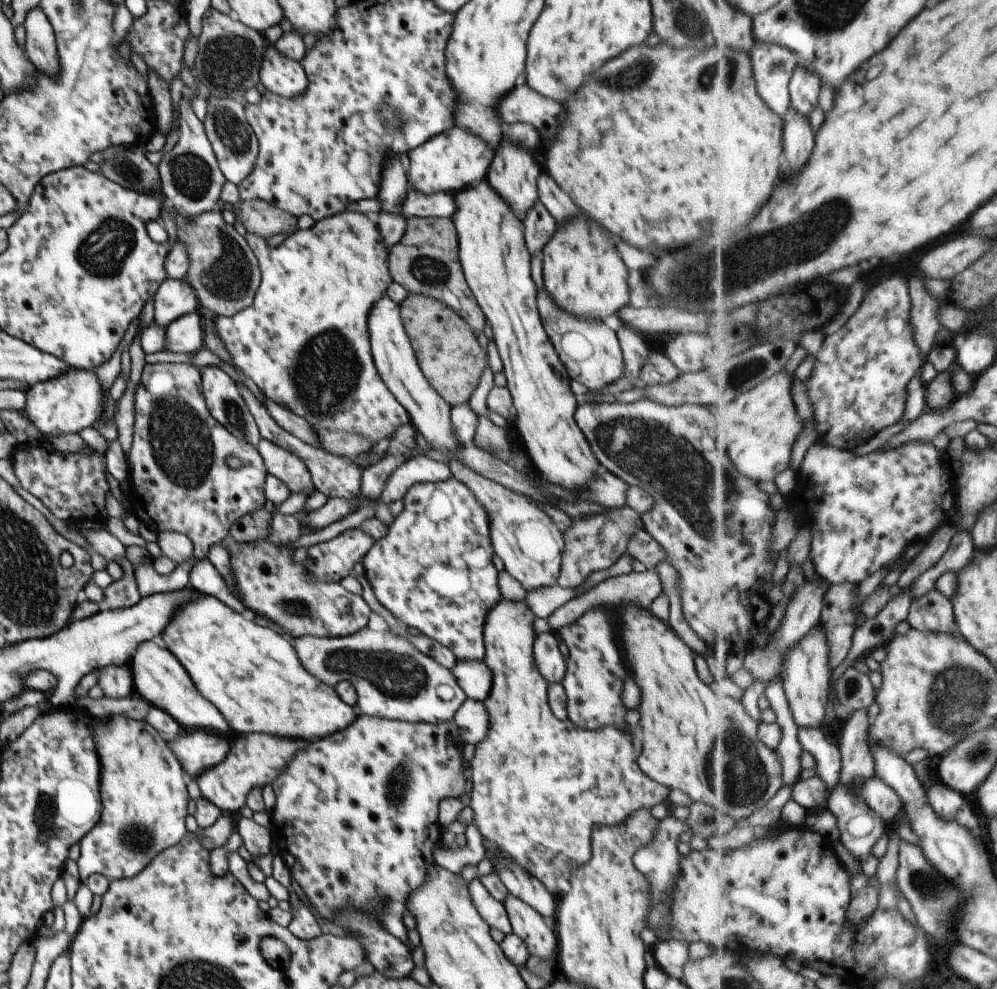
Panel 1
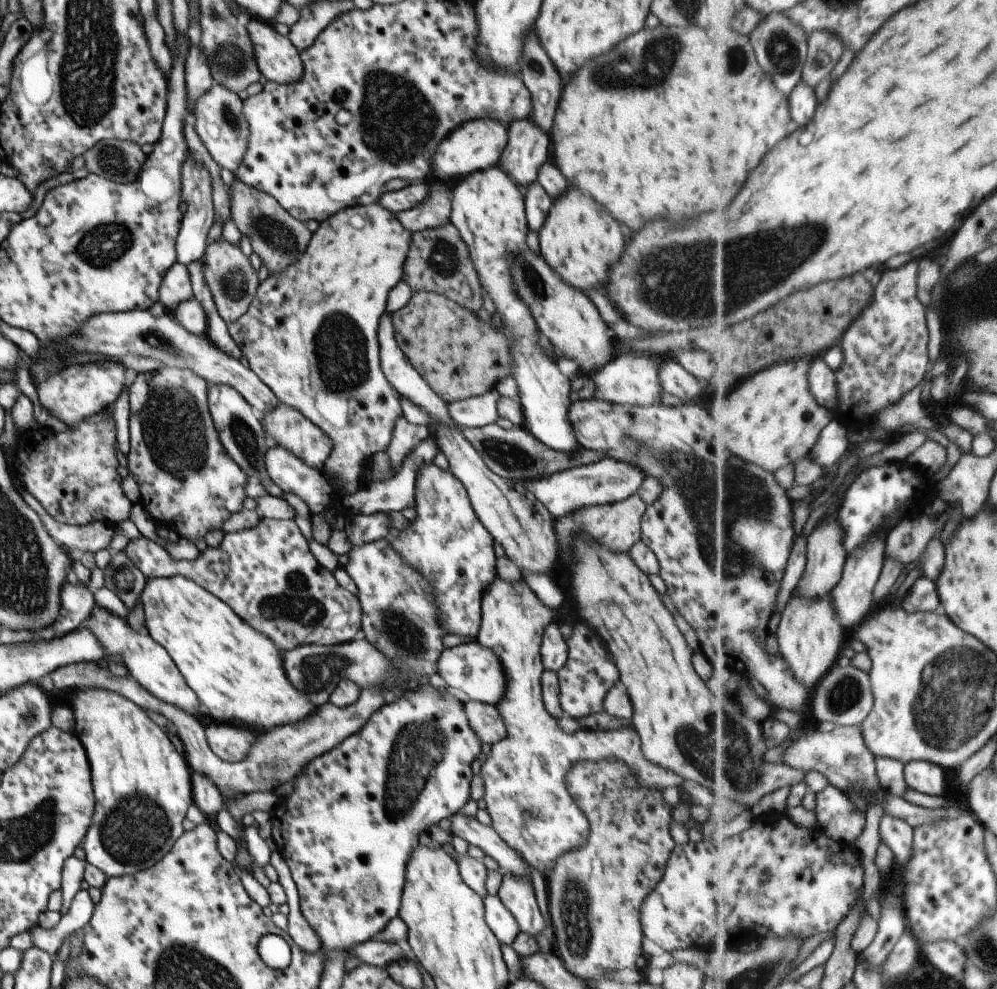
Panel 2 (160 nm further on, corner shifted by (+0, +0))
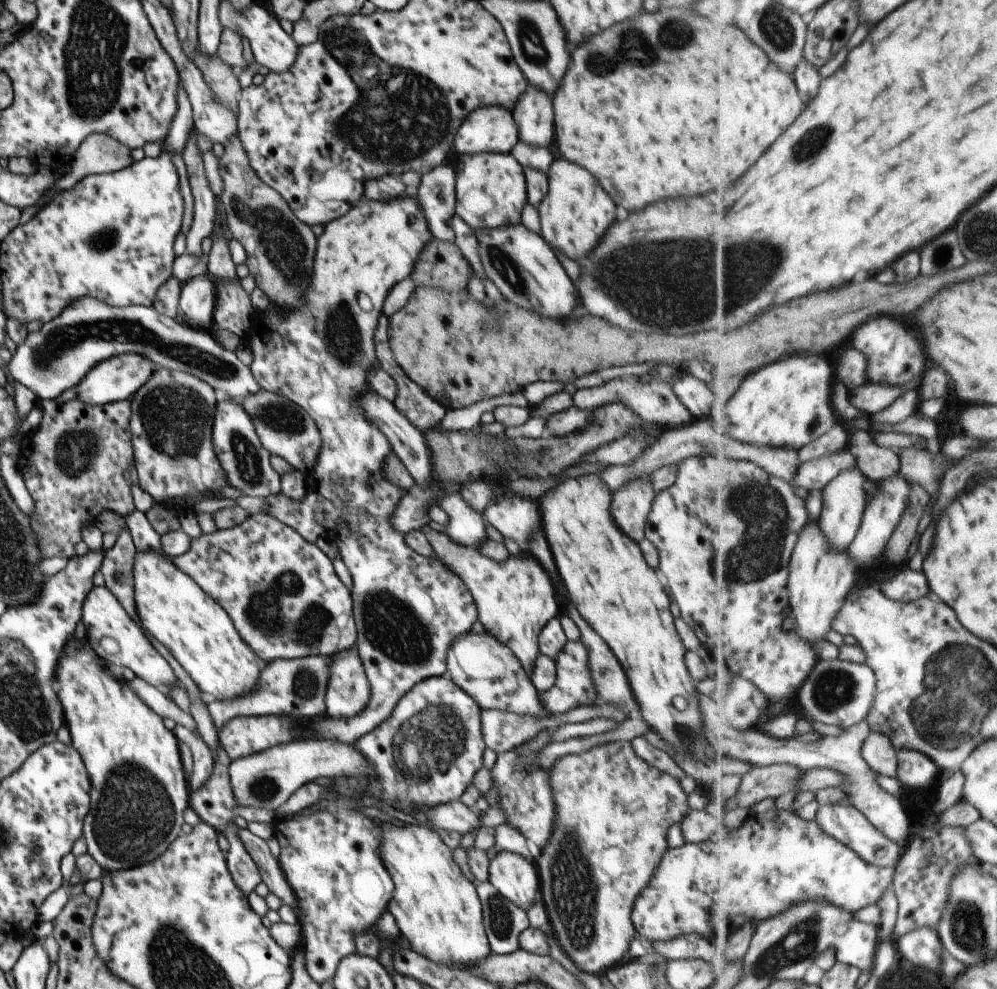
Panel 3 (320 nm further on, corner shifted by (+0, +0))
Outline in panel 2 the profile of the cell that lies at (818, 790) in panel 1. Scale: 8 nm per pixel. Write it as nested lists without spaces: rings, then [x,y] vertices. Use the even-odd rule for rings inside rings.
[[[829,785],[816,794],[816,815],[818,825],[829,837],[851,844],[865,832],[867,814],[860,811],[851,801],[850,796]]]

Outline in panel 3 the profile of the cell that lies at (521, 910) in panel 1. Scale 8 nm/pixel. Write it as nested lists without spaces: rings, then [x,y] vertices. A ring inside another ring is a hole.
[[[497,851],[488,859],[488,881],[523,910],[539,897],[535,865],[512,852]]]

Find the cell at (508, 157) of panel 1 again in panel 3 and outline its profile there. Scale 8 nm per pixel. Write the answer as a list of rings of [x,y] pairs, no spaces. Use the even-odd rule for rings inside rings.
[[[527,84],[526,89],[516,98],[511,110],[519,141],[547,147],[553,138],[551,106],[552,96]]]

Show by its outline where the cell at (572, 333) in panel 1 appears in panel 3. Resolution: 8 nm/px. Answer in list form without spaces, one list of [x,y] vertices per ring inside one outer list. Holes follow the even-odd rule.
[[[519,223],[490,229],[473,229],[472,232],[477,240],[477,256],[483,272],[503,299],[522,309],[535,311],[542,317],[565,319],[573,314],[577,306],[573,284],[565,276],[565,270],[555,260],[547,244],[543,244],[539,234],[527,230]]]

